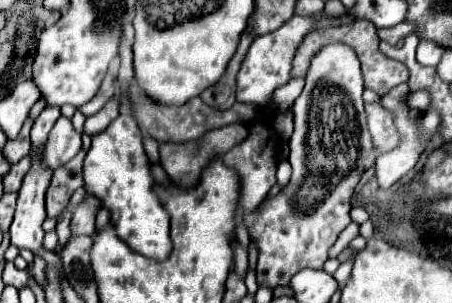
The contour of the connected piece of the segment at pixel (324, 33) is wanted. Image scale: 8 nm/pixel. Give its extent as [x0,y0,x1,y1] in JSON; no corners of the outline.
[293,21,409,97]

